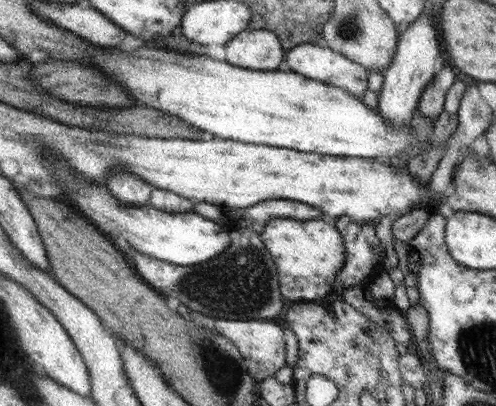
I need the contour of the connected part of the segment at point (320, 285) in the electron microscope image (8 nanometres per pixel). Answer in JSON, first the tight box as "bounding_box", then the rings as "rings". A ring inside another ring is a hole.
{"bounding_box":[259,216,346,302],"rings":[[[324,216],[308,221],[274,218],[259,235],[277,264],[281,294],[288,302],[321,301],[333,289],[346,259],[344,236],[333,221]]]}

